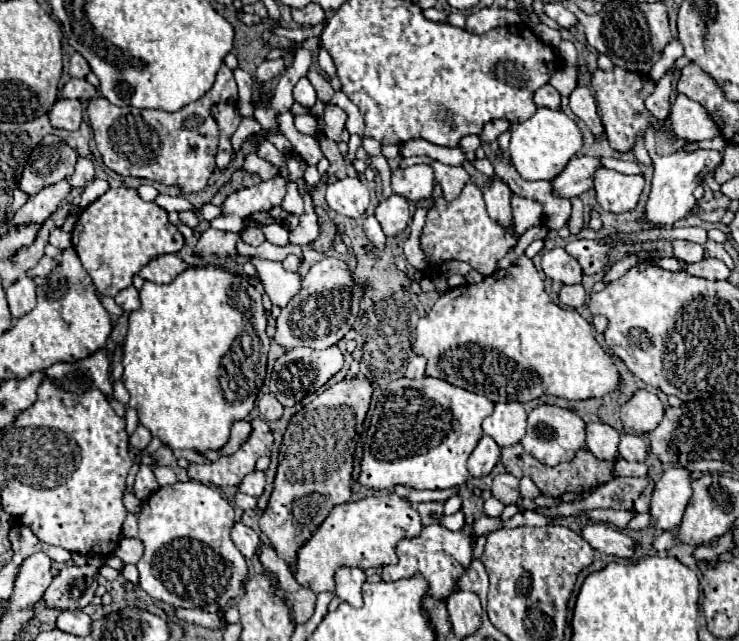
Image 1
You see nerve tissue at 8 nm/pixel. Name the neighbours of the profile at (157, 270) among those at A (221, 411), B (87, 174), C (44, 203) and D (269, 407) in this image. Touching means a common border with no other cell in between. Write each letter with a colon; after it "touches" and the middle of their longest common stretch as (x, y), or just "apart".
A: touches (168, 282)
B: apart
C: apart
D: apart

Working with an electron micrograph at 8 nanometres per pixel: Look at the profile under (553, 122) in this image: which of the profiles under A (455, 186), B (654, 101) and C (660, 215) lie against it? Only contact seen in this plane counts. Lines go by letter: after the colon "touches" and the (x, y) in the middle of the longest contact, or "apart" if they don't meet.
A: apart
B: apart
C: apart

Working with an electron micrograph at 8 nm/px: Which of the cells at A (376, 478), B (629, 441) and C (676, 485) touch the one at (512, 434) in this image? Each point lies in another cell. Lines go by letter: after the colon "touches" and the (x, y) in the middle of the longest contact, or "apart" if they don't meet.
A: touches (485, 417)
B: apart
C: apart

